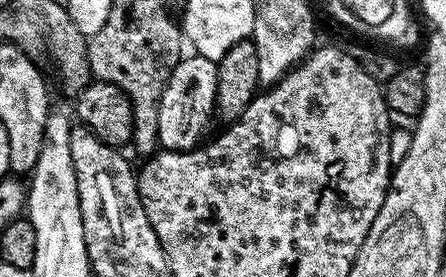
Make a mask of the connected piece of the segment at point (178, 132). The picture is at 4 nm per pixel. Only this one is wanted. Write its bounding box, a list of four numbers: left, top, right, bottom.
[156,54,218,152]

